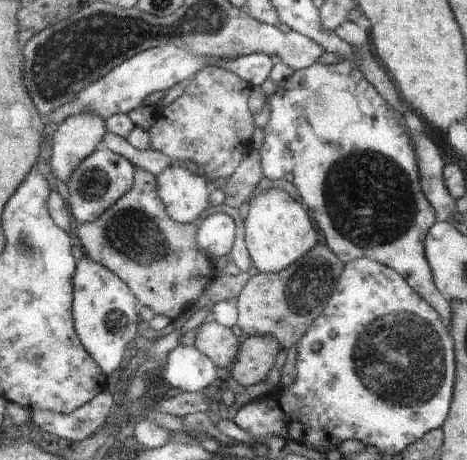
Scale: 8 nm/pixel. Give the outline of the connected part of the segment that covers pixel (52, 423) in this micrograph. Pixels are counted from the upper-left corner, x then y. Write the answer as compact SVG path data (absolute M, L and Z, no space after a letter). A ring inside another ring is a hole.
M109 390L99 392L91 402L83 404L80 410L66 415L57 411L32 411L31 420L43 430L69 441L85 440L97 435L104 425L107 410L115 399Z

